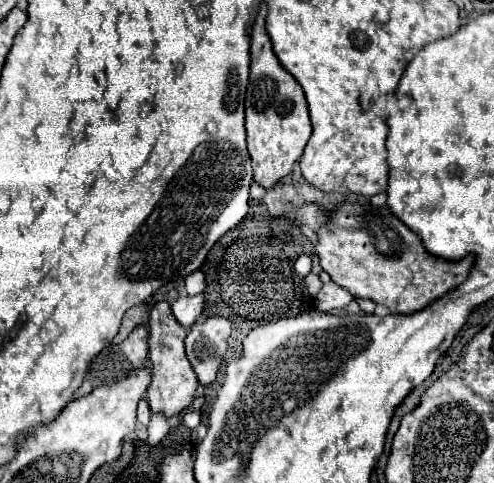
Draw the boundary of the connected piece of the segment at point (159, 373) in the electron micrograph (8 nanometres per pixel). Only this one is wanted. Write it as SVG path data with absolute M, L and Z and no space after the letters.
M159 301L151 309L149 335L151 335L149 337L149 353L151 353L149 357L151 357L151 365L153 365L153 379L147 389L147 403L153 413L163 413L163 415L171 417L171 415L187 409L187 405L191 405L191 401L195 399L199 381L195 377L195 371L191 369L191 363L185 357L183 339L185 339L187 331L173 317L167 301Z

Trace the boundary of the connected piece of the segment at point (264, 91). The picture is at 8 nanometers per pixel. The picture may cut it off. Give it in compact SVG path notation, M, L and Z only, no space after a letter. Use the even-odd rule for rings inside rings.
M261 3L251 39L251 75L245 97L245 127L255 181L265 189L271 189L279 179L291 173L293 165L303 155L303 149L311 137L311 121L301 85L279 65L279 59L275 57L271 39L265 29L265 17L267 7Z

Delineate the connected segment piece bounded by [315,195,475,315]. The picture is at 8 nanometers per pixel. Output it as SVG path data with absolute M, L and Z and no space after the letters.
M355 195L355 203L349 199L339 203L339 207L329 213L327 227L321 227L317 231L317 237L319 239L315 245L315 255L319 257L319 265L323 271L327 271L331 275L331 279L337 285L347 289L353 297L367 297L375 303L385 305L391 313L403 313L403 315L415 313L415 311L427 307L429 303L443 297L445 293L455 289L459 283L463 283L467 279L467 275L473 267L473 259L475 259L471 255L461 261L447 261L447 259L427 253L427 249L423 247L419 237L411 229L407 229L407 225L403 225L387 209L387 205L371 207L369 199L359 197L359 195Z

